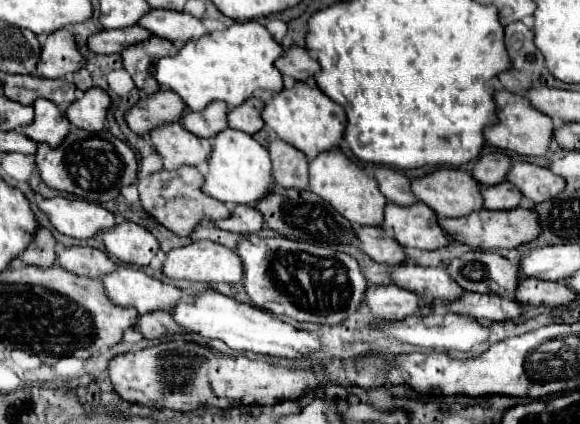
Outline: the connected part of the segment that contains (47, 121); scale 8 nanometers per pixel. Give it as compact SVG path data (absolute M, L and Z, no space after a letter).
M36 100L32 106L34 120L30 122L30 126L20 126L20 132L34 142L58 146L58 142L62 142L62 138L66 136L66 130L70 130L70 122L62 118L58 108L50 100Z

